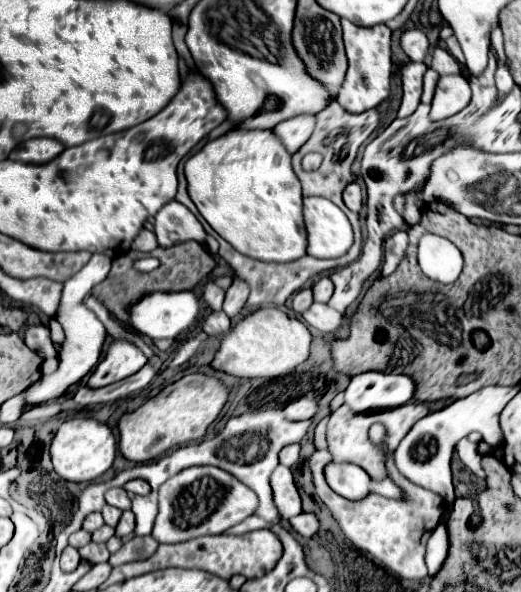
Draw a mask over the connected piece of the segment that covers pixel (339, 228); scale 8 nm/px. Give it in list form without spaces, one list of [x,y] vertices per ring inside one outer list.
[[[305,197],[303,203],[309,255],[319,259],[345,255],[353,247],[353,227],[347,215],[323,197]]]

